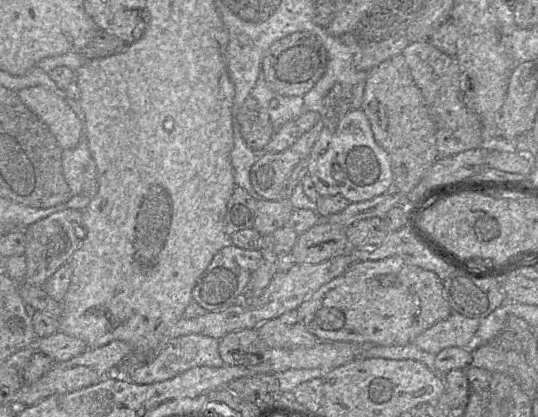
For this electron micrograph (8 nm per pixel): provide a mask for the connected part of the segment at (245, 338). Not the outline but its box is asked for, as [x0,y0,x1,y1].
[218,329,267,365]

